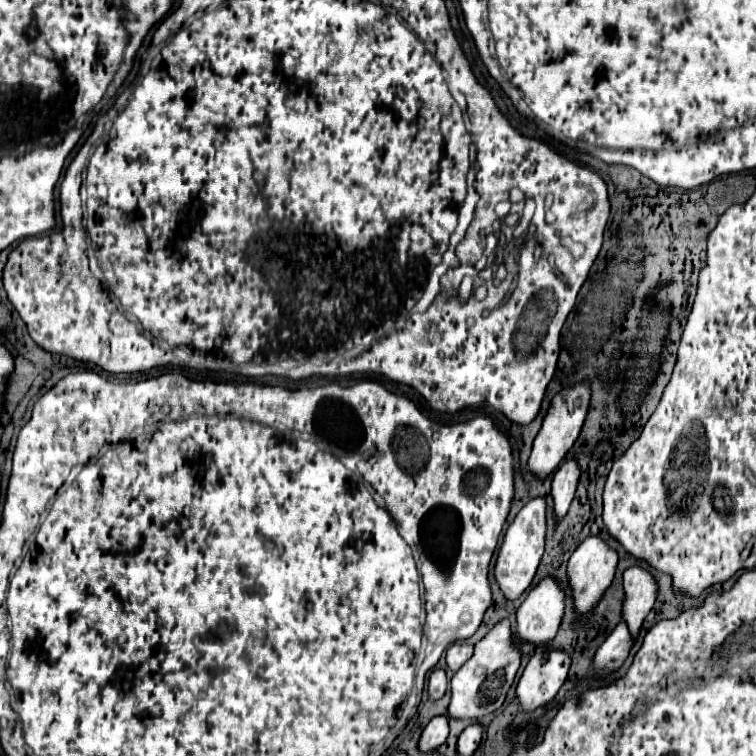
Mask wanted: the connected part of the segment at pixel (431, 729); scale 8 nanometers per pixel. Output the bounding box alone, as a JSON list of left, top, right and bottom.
[420,715,448,753]

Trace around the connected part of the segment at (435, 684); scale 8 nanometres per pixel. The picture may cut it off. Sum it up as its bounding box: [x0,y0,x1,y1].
[428,669,448,699]

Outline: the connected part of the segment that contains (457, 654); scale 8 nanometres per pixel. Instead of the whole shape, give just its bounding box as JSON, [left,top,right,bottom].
[446,643,474,673]

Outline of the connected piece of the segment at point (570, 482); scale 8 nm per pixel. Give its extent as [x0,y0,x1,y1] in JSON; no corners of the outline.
[552,459,580,519]

